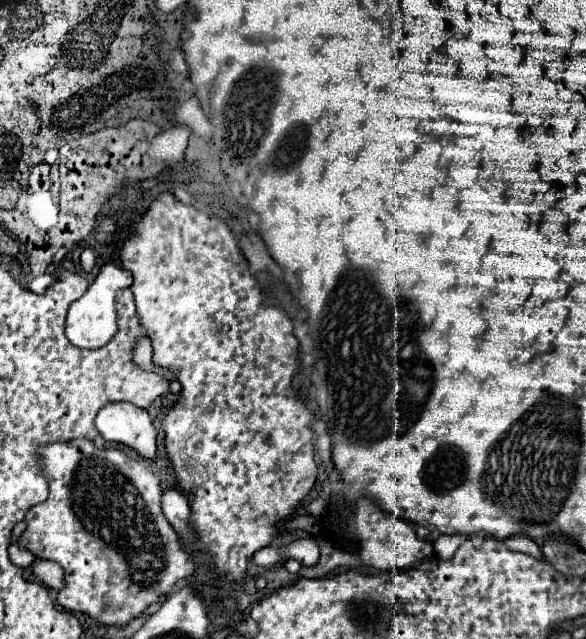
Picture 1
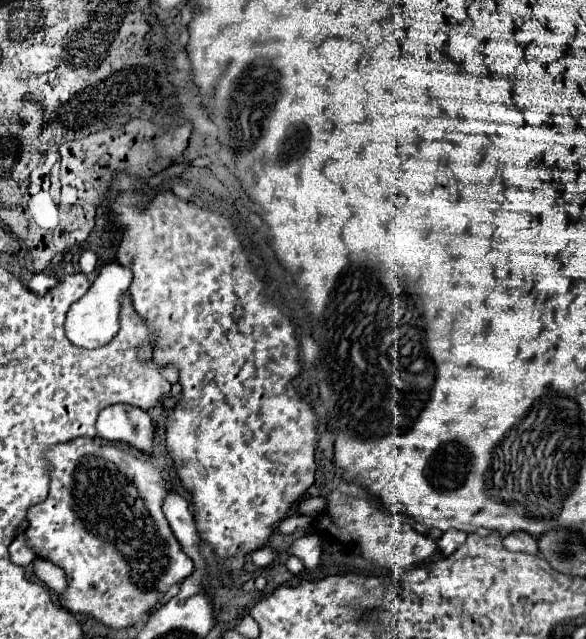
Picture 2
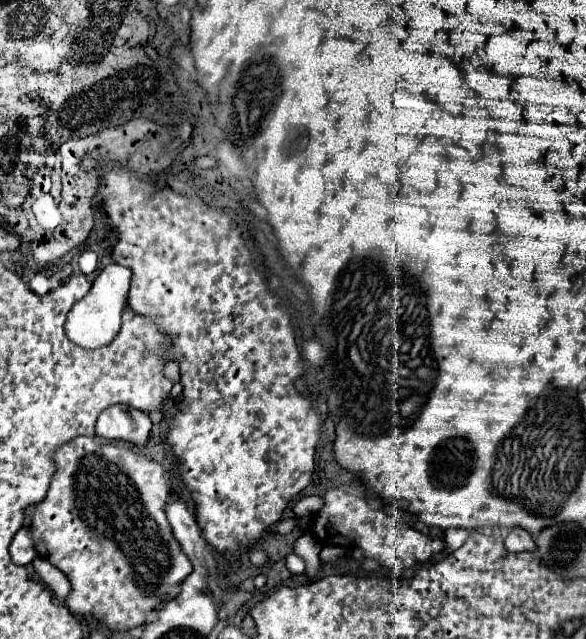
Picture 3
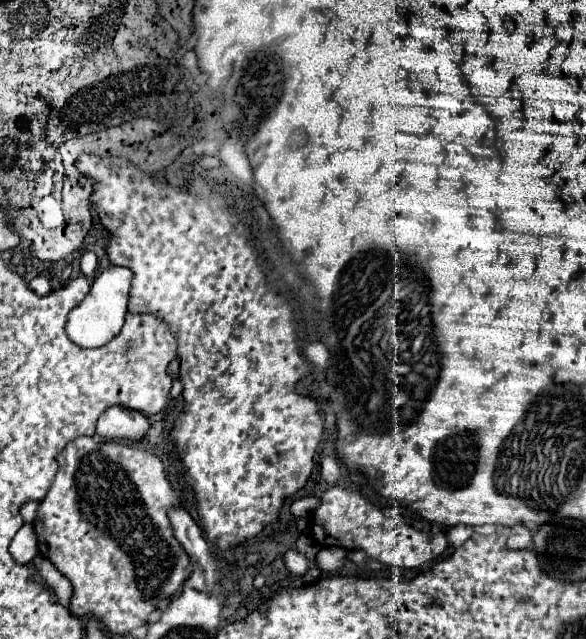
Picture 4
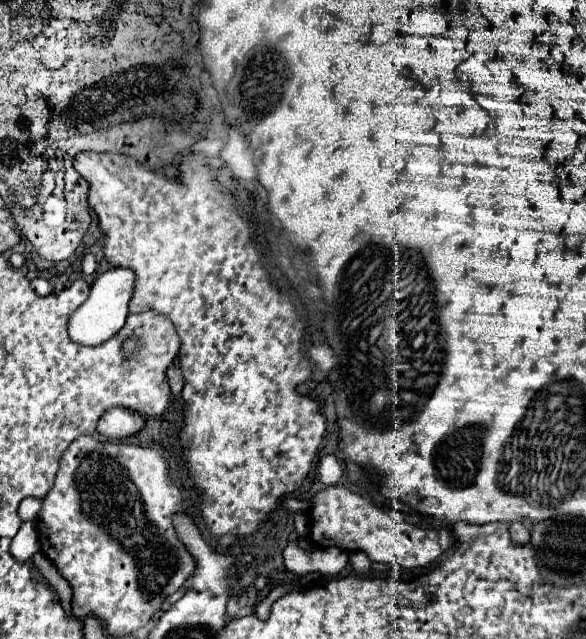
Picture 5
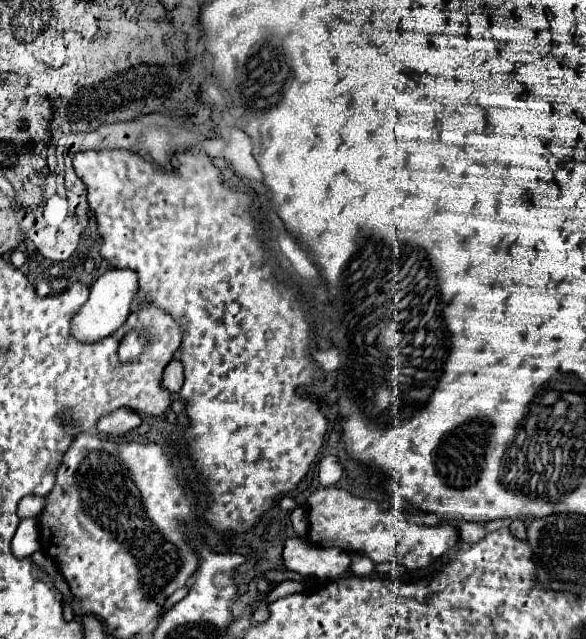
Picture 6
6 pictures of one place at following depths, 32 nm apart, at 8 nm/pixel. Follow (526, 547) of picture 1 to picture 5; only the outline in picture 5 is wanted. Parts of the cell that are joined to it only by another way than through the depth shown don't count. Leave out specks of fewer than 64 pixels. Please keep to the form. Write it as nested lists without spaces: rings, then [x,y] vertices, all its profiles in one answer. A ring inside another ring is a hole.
[[[516,522],[510,526],[510,538],[512,538],[512,544],[530,546],[530,528],[522,522]]]

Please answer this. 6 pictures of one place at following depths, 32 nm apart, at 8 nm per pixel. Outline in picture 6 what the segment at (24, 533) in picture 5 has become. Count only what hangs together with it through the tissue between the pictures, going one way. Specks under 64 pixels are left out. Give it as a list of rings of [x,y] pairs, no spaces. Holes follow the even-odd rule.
[[[26,518],[20,522],[14,538],[12,538],[12,554],[18,558],[30,558],[30,554],[40,550],[38,542],[38,524],[34,518]]]

